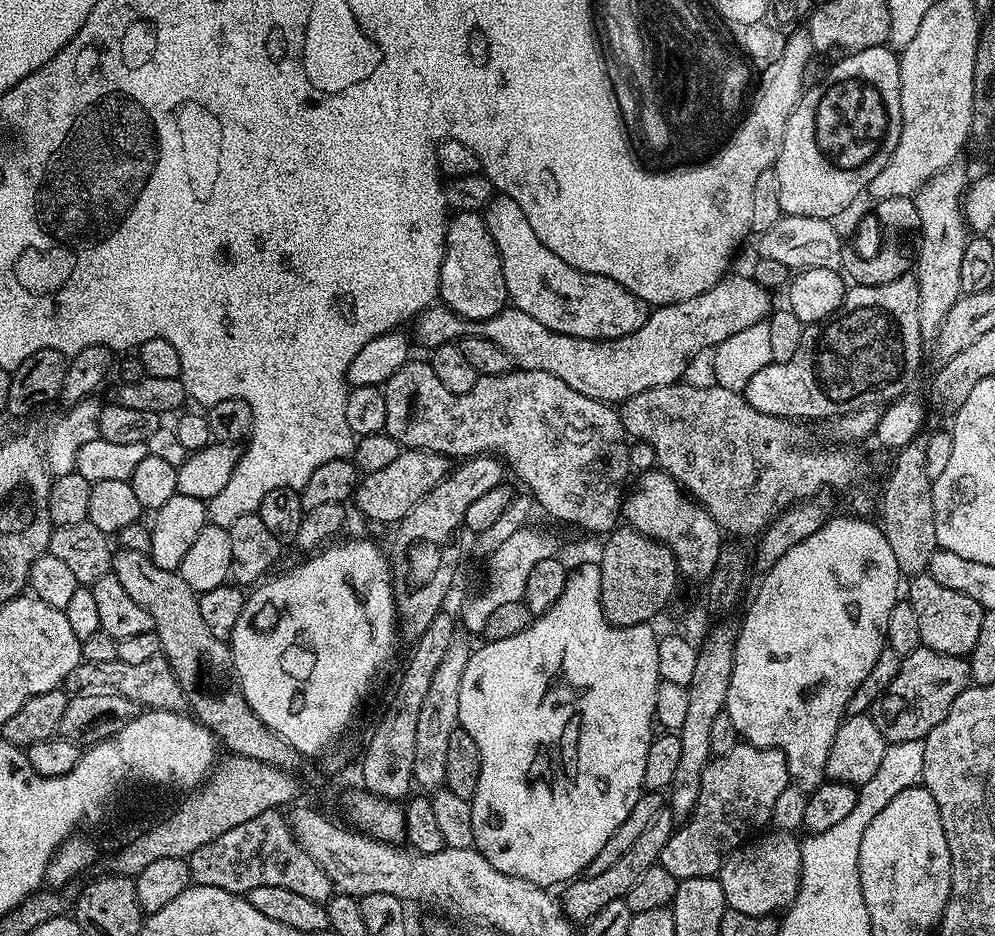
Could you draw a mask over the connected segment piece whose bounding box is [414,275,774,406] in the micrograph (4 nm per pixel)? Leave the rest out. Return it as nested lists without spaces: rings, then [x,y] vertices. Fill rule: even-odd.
[[[731,276],[690,299],[659,305],[645,317],[641,328],[613,340],[558,334],[515,306],[506,306],[489,320],[463,320],[440,302],[433,303],[415,317],[416,340],[431,350],[459,341],[462,336],[485,336],[498,342],[498,346],[510,354],[517,369],[554,374],[554,378],[562,378],[562,382],[578,390],[578,394],[586,394],[586,398],[619,406],[634,398],[634,394],[642,394],[642,390],[677,383],[700,352],[719,346],[734,334],[755,329],[768,318],[774,306],[770,302],[771,291],[750,276]]]

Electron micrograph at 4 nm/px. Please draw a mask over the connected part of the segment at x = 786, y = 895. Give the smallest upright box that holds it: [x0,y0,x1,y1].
[718,831,802,916]

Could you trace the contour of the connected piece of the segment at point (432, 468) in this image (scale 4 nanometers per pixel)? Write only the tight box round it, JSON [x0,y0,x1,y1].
[354,450,450,525]

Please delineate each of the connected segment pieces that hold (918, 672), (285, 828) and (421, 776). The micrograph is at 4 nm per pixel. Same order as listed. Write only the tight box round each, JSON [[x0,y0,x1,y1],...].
[[870,647,970,745],[187,810,334,905],[413,638,470,790]]

